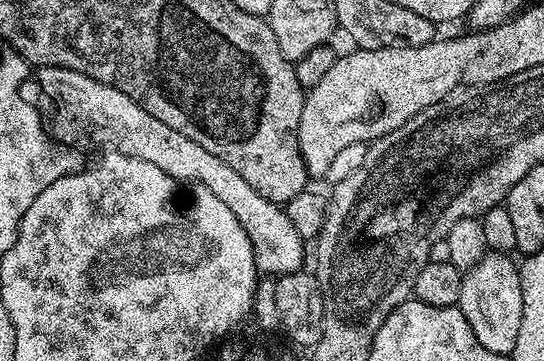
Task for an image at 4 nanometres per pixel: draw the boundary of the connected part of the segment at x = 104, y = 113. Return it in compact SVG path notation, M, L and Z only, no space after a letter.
M41 67L35 75L35 102L60 142L79 144L79 139L86 138L88 131L92 131L93 137L109 143L113 152L150 161L150 165L158 165L162 173L179 179L181 184L210 189L210 193L214 193L214 197L223 201L230 208L230 213L238 217L238 225L246 229L246 237L250 237L250 245L254 249L257 272L268 277L279 277L305 266L306 240L299 235L285 208L262 197L258 189L253 189L243 177L238 177L238 173L234 173L226 161L218 161L214 153L202 149L198 141L190 141L190 137L178 133L178 129L170 129L166 121L150 117L150 113L146 113L146 109L142 109L142 105L138 105L126 93L102 81L94 81L94 77L86 77L86 73L71 71L68 67Z

